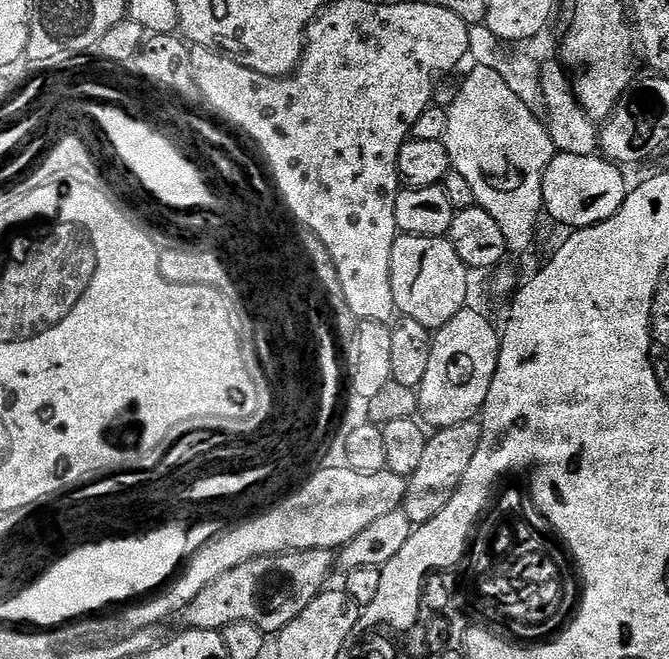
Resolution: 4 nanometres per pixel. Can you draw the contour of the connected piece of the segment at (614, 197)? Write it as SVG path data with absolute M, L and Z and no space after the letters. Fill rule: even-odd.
M559 153L546 166L546 174L542 178L542 198L544 199L544 212L552 215L560 224L565 224L568 230L589 228L595 224L606 222L622 206L622 202L630 191L630 184L624 181L625 169L619 164L605 160L603 155L583 157L579 154Z

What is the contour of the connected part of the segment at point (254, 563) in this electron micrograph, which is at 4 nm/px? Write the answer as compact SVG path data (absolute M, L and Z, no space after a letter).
M331 548L256 556L250 562L242 562L242 566L234 566L234 570L222 574L222 578L210 582L210 586L206 586L202 594L190 602L188 616L182 616L182 625L185 629L220 632L234 622L246 622L258 626L265 634L278 634L325 591L327 584L324 583L331 578L332 568L334 572L337 564L337 553Z

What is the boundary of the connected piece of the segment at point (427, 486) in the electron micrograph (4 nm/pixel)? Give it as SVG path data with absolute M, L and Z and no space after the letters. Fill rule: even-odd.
M468 420L465 424L450 426L433 431L428 437L428 445L418 465L418 470L408 480L408 493L402 505L405 514L413 526L430 522L454 498L454 490L462 482L470 461L474 458L474 450L478 450L480 441L480 426L476 420Z

